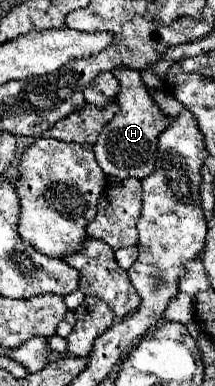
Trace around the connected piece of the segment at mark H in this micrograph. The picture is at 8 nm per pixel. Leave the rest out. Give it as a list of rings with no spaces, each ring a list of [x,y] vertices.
[[[116,69],[114,75],[122,85],[122,91],[118,93],[120,111],[104,127],[104,131],[100,133],[100,137],[94,145],[96,161],[102,167],[102,171],[110,177],[116,177],[116,179],[128,179],[128,177],[144,179],[144,177],[152,175],[152,171],[154,171],[158,137],[164,129],[168,129],[170,117],[162,115],[156,101],[152,99],[150,89],[144,85],[138,71],[134,71],[134,69],[120,69],[118,71]]]

